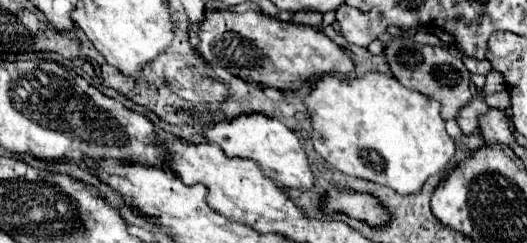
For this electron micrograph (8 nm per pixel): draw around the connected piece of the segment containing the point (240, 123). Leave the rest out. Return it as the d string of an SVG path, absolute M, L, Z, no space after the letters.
M262 114L240 116L228 122L214 124L206 130L206 138L212 144L218 144L226 156L230 158L248 158L256 160L264 172L272 174L272 178L284 188L310 190L314 186L314 172L310 168L308 156L298 140L298 136L286 128L278 118L268 118Z

